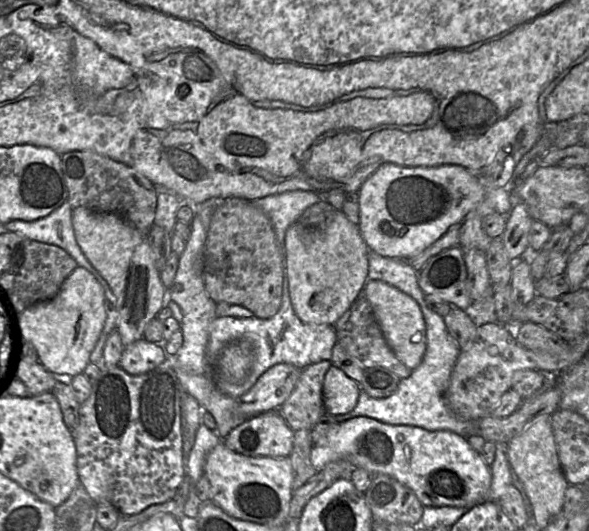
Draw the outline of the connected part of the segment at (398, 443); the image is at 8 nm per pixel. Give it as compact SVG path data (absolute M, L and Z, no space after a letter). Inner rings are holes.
M356 417L335 425L321 436L311 449L310 461L316 471L338 460L348 460L355 469L364 469L372 475L388 475L410 488L424 507L467 507L487 501L491 485L490 466L467 439L447 430L428 431L409 425L385 424L369 417Z

